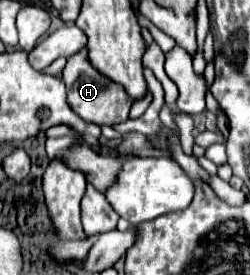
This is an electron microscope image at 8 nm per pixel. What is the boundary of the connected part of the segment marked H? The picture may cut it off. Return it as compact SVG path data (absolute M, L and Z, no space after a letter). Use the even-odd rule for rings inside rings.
M83 47L79 53L67 59L67 65L63 69L63 81L67 85L67 103L81 119L89 123L97 123L97 125L117 125L127 121L133 101L129 99L125 87L107 79L89 63L87 47Z

